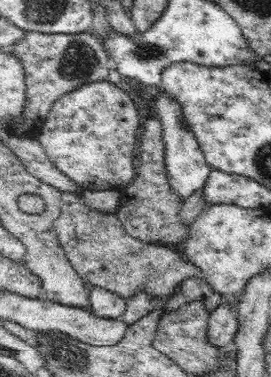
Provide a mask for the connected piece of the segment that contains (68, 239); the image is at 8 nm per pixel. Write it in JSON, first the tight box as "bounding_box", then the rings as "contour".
{"bounding_box":[54,193,202,299],"contour":[[[62,193],[61,208],[62,211],[54,223],[55,233],[71,265],[84,278],[89,287],[106,288],[127,299],[138,292],[148,292],[152,296],[168,298],[189,279],[199,279],[202,274],[194,263],[190,263],[182,256],[180,249],[132,239],[117,216],[98,213],[97,210],[90,209],[79,194]]]}

